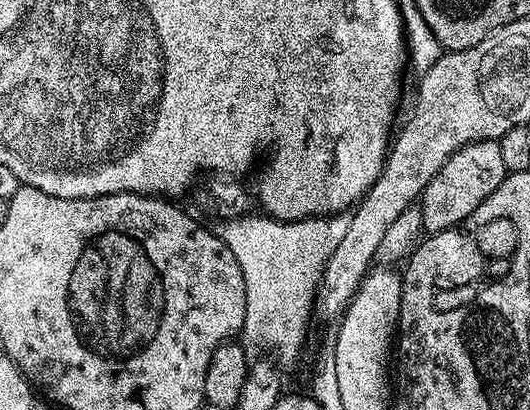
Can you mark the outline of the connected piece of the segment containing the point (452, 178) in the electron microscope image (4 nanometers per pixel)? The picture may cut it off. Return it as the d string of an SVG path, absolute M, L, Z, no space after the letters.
M499 140L476 141L465 145L439 171L435 171L435 179L427 183L427 187L421 192L419 208L421 210L421 223L426 234L438 233L444 229L452 229L460 226L503 183L507 176L503 167L503 158L499 152Z

